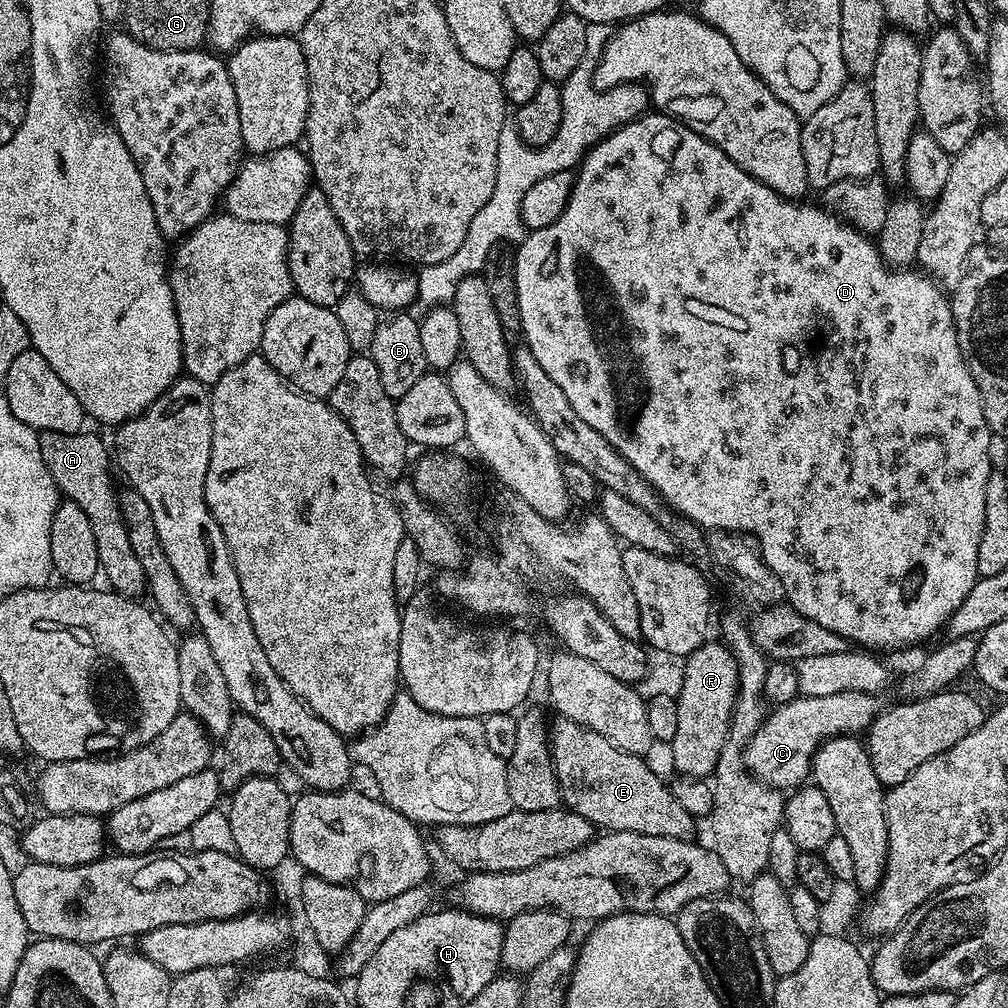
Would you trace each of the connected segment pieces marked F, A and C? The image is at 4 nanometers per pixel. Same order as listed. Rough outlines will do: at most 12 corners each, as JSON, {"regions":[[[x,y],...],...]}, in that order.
{"regions":[[[723,642],[683,661],[672,764],[708,778],[728,741],[738,662]],[[41,431],[42,462],[90,522],[107,587],[143,597],[107,448]],[[873,693],[777,705],[745,748],[749,772],[794,790],[820,745],[867,731]]]}

